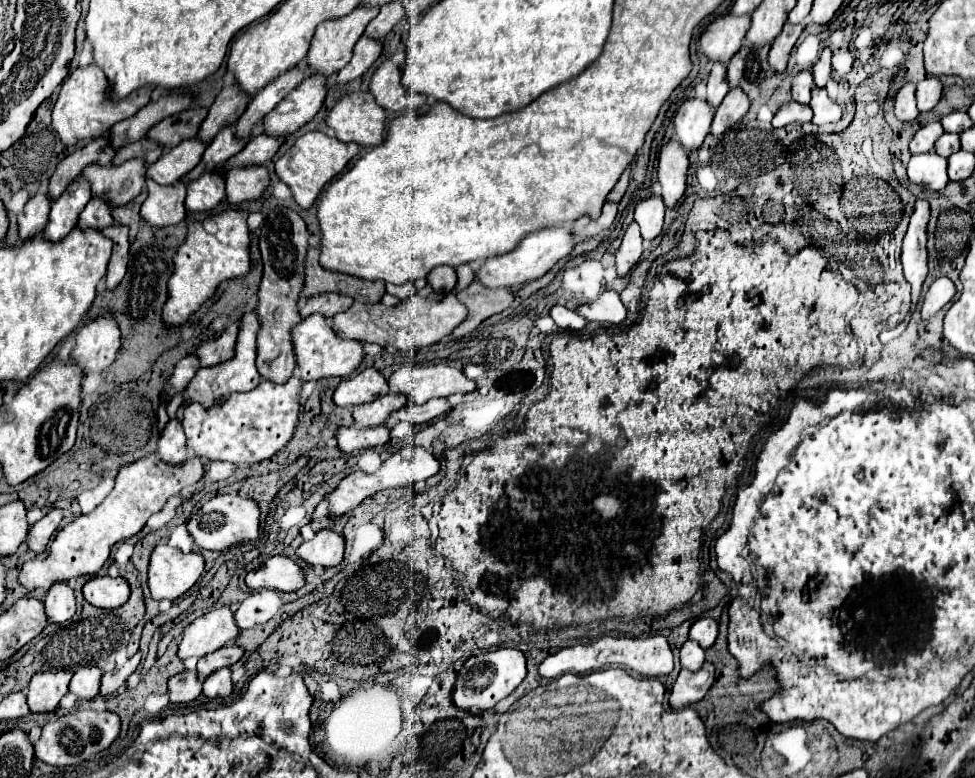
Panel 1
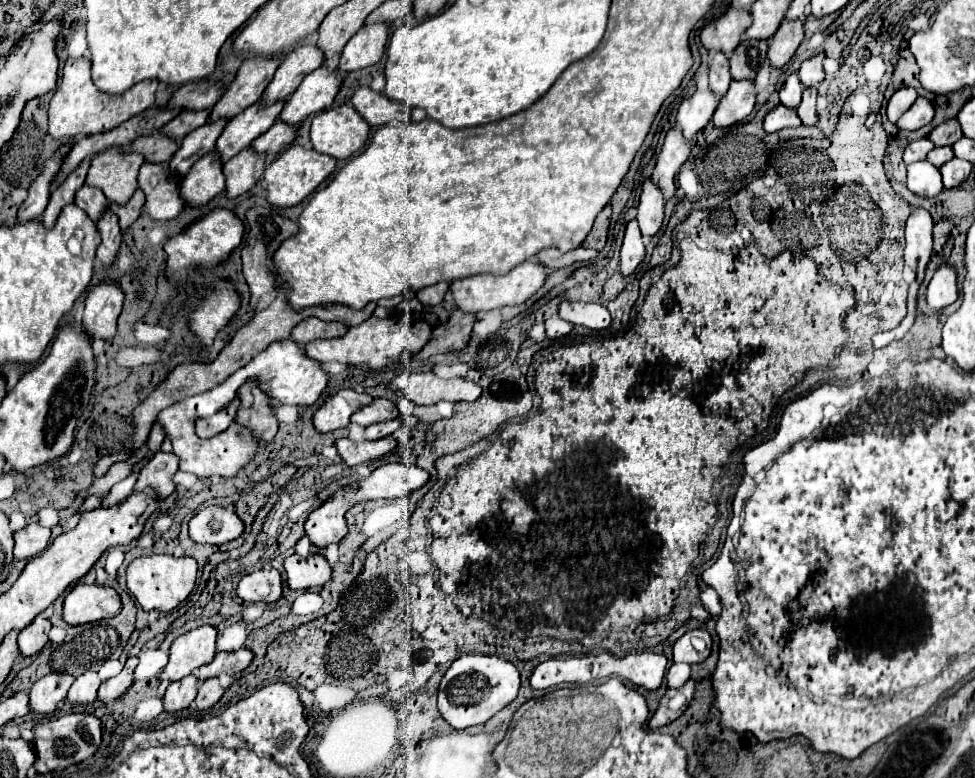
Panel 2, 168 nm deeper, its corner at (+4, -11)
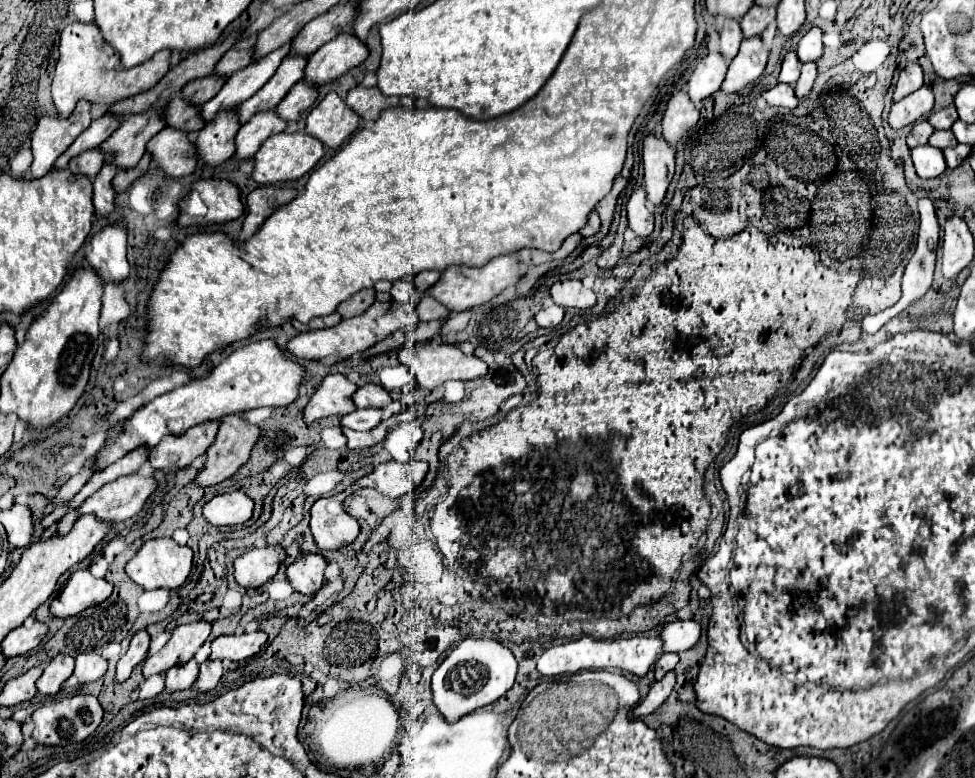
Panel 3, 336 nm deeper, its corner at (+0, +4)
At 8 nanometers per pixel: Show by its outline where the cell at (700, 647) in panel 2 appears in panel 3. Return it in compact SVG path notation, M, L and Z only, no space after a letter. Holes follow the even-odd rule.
M673 621L663 627L663 651L683 653L691 649L701 637L701 623L699 621Z

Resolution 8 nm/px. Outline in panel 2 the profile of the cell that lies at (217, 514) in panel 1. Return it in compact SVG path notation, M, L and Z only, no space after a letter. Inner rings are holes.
M209 506L199 510L189 522L189 536L197 544L225 544L243 534L243 522L233 510Z

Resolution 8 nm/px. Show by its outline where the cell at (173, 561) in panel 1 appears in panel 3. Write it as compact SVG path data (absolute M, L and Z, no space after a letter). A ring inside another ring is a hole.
M151 539L145 541L137 555L127 563L127 575L143 589L177 589L189 577L193 567L193 551L189 547L177 545L173 539Z

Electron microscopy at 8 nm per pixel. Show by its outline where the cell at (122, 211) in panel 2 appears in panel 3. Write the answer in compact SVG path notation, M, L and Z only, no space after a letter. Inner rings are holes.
M143 155L143 159L139 161L139 165L137 165L135 169L119 171L119 173L115 175L115 179L113 179L113 189L115 189L115 193L127 191L135 179L143 177L143 175L147 173L147 169L149 169L149 163L151 163L151 157L149 157L149 155Z

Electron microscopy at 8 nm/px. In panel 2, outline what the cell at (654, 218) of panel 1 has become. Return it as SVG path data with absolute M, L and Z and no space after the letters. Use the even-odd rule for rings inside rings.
M645 178L641 200L637 206L637 222L645 238L655 236L657 230L661 228L663 206L665 206L665 198L661 188L657 188L657 184L653 184L651 178Z

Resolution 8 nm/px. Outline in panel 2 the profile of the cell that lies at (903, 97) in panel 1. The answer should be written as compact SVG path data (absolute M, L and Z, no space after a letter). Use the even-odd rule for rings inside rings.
M907 86L907 88L897 90L897 92L889 98L889 104L887 104L887 116L889 116L889 120L895 124L895 122L899 120L899 116L913 106L915 100L917 100L917 90L915 90L915 88Z

